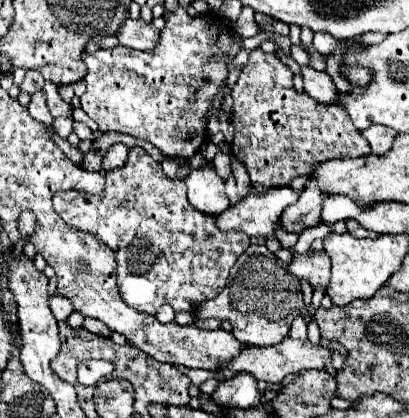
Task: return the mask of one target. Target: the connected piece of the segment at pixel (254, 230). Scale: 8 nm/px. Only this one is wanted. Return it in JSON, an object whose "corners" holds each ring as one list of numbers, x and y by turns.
{"corners":[[270,187,262,195,246,195,238,205,216,217,216,227,222,231,244,231,250,237,274,235,282,211,298,199,290,187]]}

